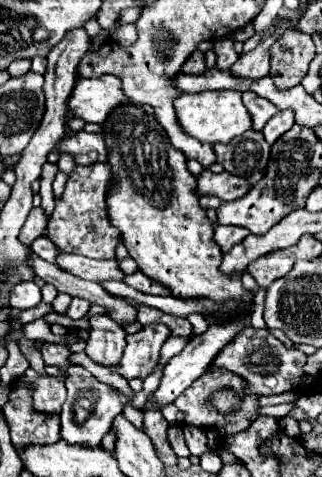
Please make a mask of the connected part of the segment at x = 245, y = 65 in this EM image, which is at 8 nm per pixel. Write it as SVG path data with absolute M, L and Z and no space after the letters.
M287 20L271 37L267 37L263 43L259 43L253 51L243 53L243 55L237 59L237 63L231 67L233 77L237 77L237 79L241 79L241 81L259 81L259 79L263 79L263 77L267 77L270 72L269 49L273 41L277 39L277 35L279 35L281 31L296 27L296 24L297 22L295 20Z

